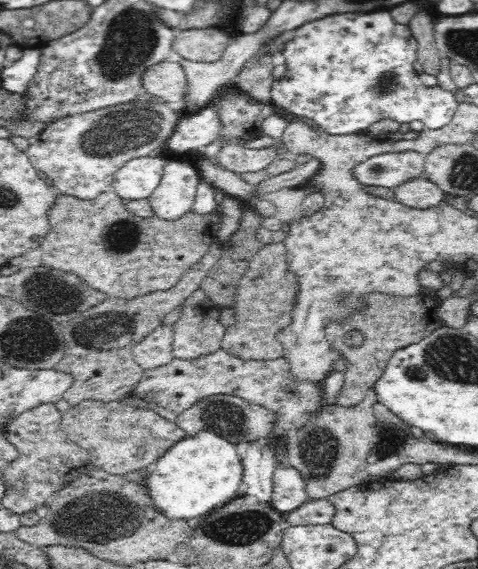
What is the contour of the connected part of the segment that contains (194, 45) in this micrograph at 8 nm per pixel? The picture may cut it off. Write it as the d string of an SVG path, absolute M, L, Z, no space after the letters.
M216 27L178 31L172 49L183 59L215 62L229 46L231 37Z

